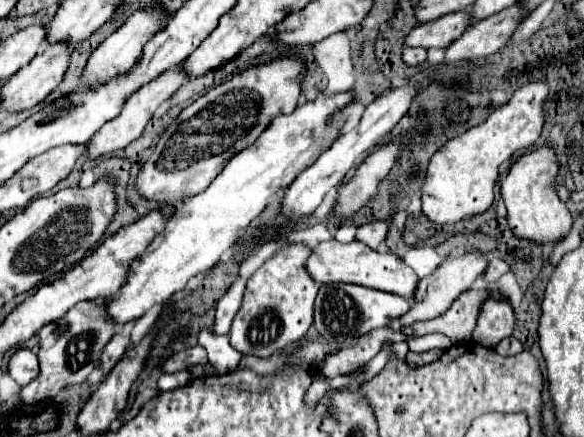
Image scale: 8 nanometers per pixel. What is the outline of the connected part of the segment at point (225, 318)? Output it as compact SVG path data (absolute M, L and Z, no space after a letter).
M239 275L237 281L219 299L219 303L217 303L217 315L215 315L215 325L211 329L213 333L217 333L217 335L227 335L229 333L231 321L233 321L235 313L241 307L241 297L243 297L243 291L245 291L245 283L247 283L247 279Z

